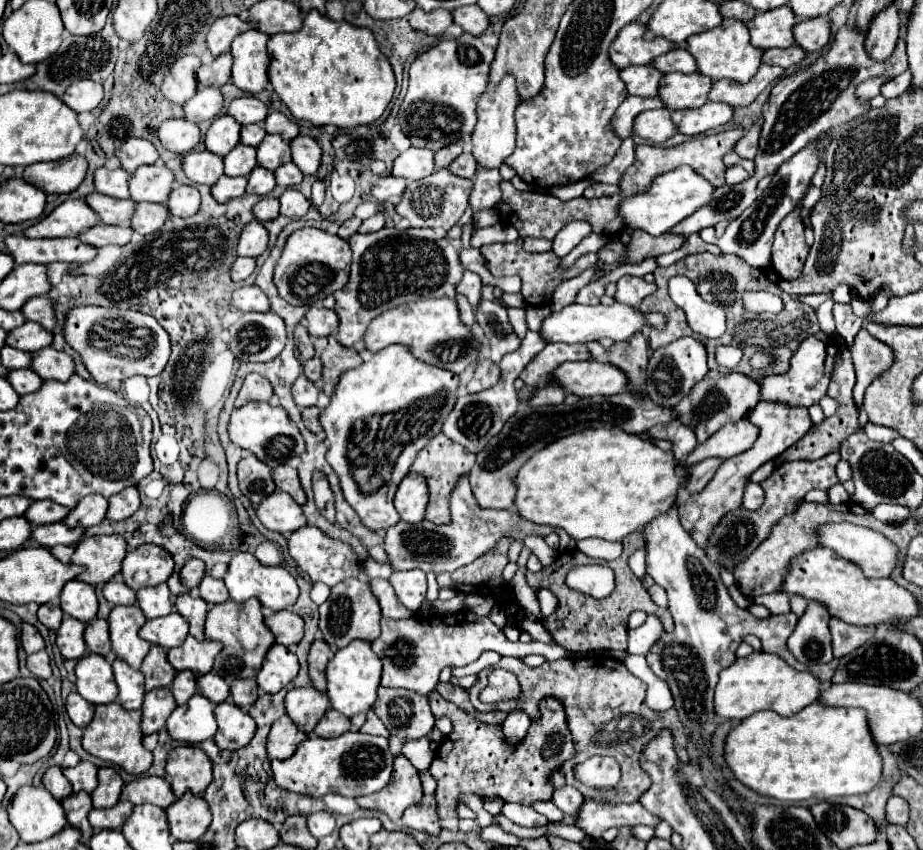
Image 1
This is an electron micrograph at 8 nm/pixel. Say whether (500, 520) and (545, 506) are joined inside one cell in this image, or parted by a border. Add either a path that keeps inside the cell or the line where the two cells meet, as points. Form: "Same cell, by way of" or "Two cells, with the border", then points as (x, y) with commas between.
Two cells, with the border (515, 510), (523, 520), (562, 528), (577, 541)

